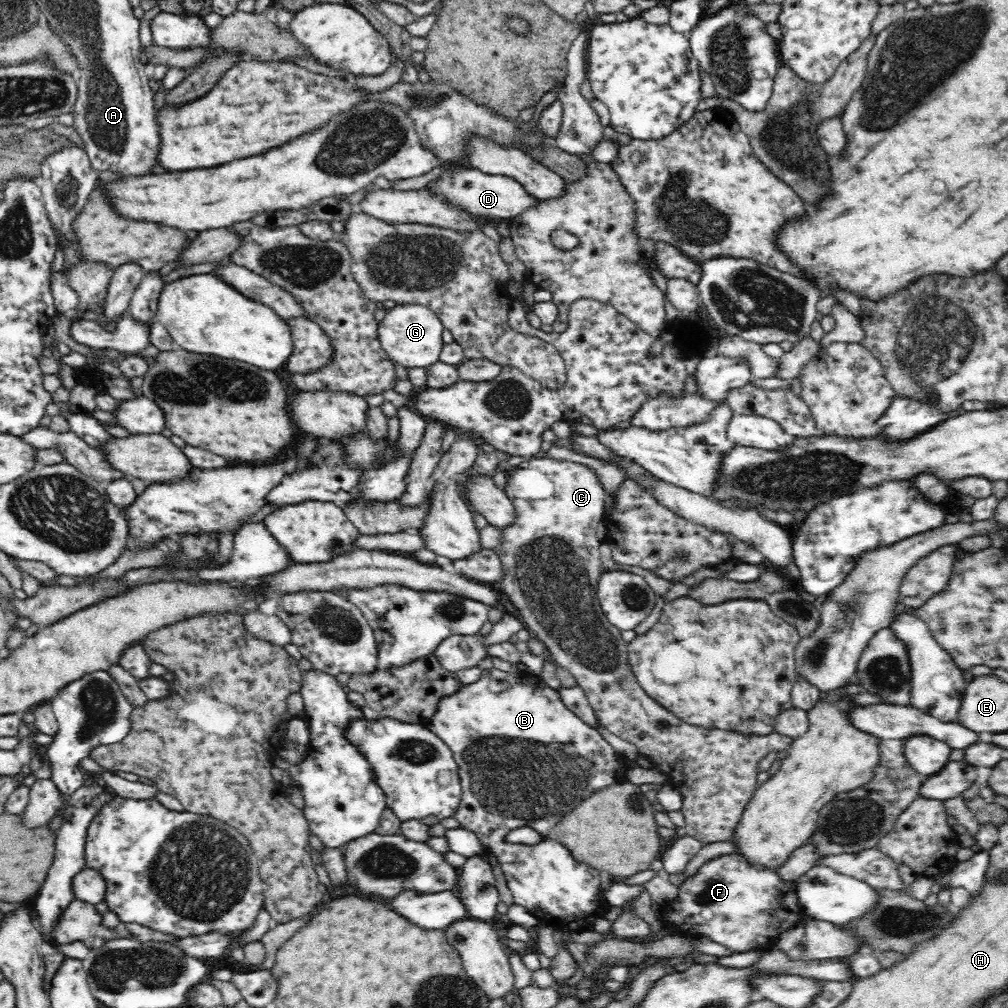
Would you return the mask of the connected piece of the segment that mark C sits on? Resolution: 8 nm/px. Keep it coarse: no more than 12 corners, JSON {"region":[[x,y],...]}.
{"region":[[536,454],[503,488],[499,588],[599,726],[730,841],[792,739],[697,727],[638,684],[597,598],[606,493]]}

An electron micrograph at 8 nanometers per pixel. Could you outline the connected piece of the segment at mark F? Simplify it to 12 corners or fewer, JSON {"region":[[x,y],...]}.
{"region":[[738,853],[660,906],[670,935],[732,952],[801,925],[796,882]]}

